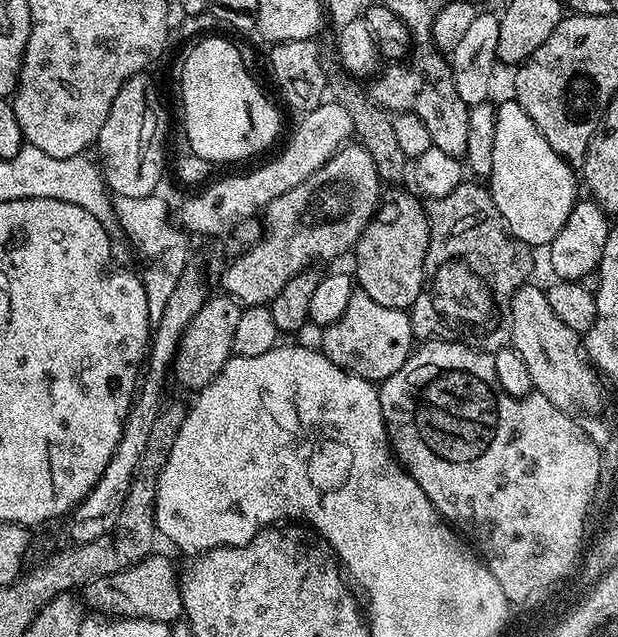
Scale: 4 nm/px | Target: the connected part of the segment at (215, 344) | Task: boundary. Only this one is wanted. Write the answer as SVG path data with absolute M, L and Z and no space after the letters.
M230 295L208 296L206 303L193 315L189 327L185 327L185 335L179 344L173 366L173 381L183 389L198 391L216 377L225 367L225 363L233 356L233 334L241 319L244 306Z

